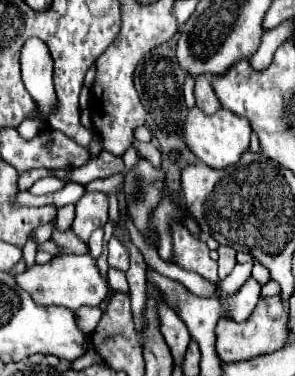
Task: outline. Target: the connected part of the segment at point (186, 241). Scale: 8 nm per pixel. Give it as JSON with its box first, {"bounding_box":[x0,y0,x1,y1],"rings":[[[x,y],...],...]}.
{"bounding_box":[172,225,218,281],"rings":[[[172,225],[172,243],[174,243],[174,263],[186,271],[196,271],[210,281],[218,281],[216,261],[210,259],[206,241],[194,237],[186,227]]]}

